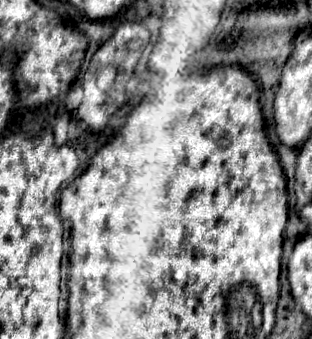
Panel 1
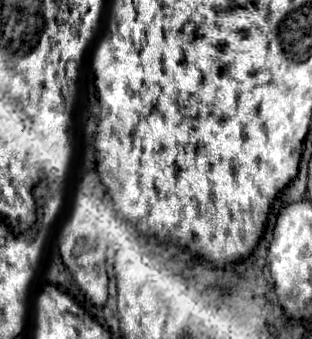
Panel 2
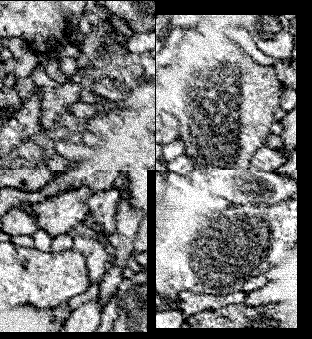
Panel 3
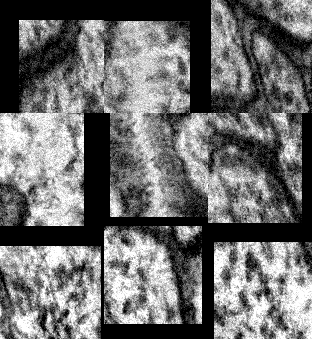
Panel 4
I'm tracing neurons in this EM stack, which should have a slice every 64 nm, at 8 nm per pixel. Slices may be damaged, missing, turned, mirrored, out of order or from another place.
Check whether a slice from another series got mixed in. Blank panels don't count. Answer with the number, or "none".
3

